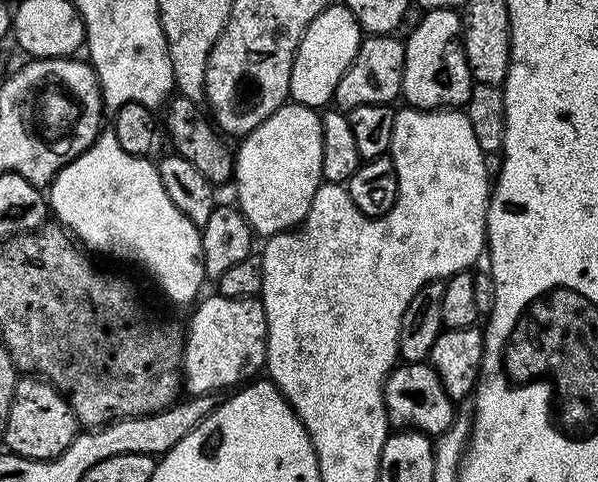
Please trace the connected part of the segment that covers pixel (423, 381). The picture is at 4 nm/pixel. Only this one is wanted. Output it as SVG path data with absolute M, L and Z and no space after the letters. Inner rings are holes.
M401 361L393 366L384 382L384 403L388 421L393 427L421 430L429 436L439 436L446 432L458 413L457 403L446 396L446 388L442 388L442 380L438 380L438 374L429 361Z

